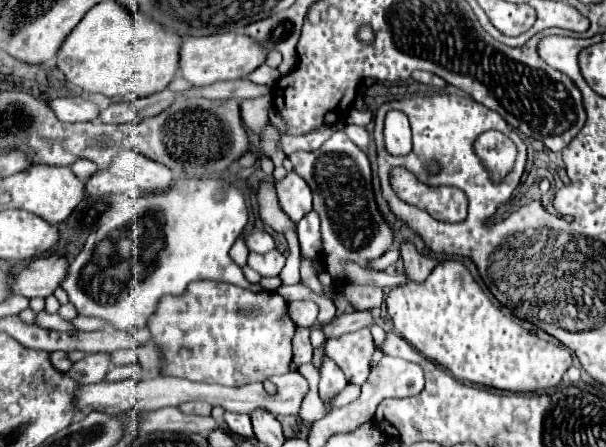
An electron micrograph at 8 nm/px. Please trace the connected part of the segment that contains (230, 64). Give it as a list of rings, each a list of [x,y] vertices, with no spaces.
[[[212,34],[212,36],[190,36],[180,48],[180,74],[194,86],[208,86],[220,80],[236,80],[248,76],[252,70],[266,62],[264,46],[248,34]]]

